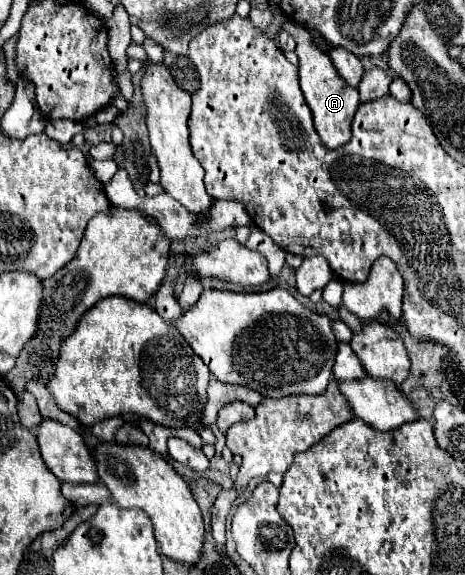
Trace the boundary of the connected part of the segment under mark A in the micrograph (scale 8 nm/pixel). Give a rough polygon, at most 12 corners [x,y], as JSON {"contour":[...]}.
{"contour":[[301,25],[297,41],[301,91],[325,147],[351,139],[361,103],[331,57]]}

